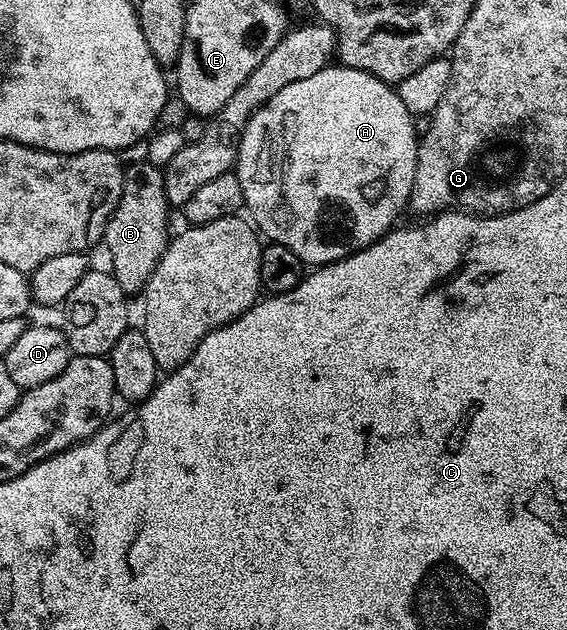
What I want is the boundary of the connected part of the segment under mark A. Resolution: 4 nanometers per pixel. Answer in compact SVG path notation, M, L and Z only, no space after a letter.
M327 66L301 82L292 82L292 86L284 86L280 94L273 96L262 108L254 111L254 117L247 122L242 132L242 141L238 147L238 163L236 175L240 178L242 202L249 219L256 225L257 231L267 241L288 246L292 254L300 257L303 265L321 266L343 260L362 248L367 248L372 242L386 235L395 227L398 215L401 214L410 202L412 182L416 178L416 158L418 157L418 141L420 137L414 129L414 117L410 115L408 106L400 102L397 87L385 84L380 78L368 74L364 70L344 68L341 66Z

